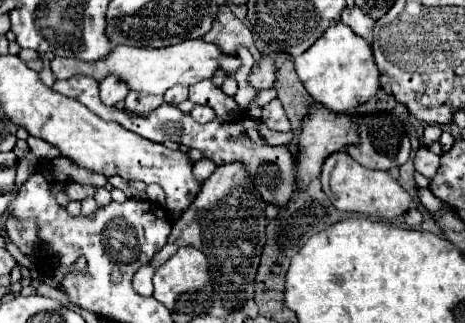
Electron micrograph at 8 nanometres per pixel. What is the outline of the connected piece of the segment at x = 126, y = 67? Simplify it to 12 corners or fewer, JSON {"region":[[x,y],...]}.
{"region":[[187,40],[157,50],[115,46],[95,64],[51,60],[57,80],[115,74],[131,90],[165,94],[217,70],[239,56]]}

